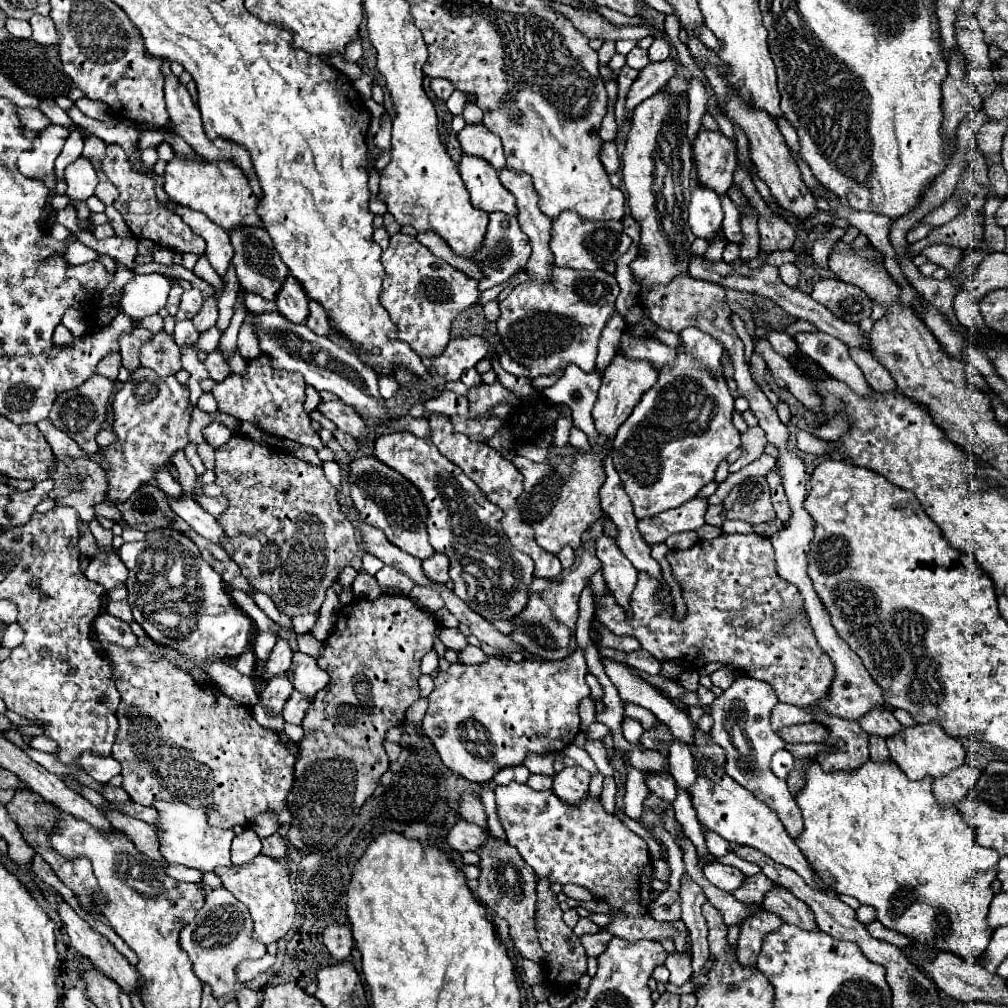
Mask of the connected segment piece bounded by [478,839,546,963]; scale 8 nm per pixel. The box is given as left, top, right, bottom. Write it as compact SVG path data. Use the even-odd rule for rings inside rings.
M488 839L490 843L484 845L484 849L478 851L480 855L480 887L478 887L478 899L486 903L488 909L492 909L498 917L502 917L510 927L510 937L520 951L524 959L530 959L534 963L544 963L546 953L542 951L538 937L536 937L536 875L532 867L520 857L516 847L510 847L506 841Z

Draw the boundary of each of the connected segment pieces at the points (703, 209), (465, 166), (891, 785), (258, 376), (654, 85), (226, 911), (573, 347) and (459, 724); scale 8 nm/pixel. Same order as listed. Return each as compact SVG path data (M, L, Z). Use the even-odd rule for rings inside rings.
M694 185L688 213L690 213L688 219L690 229L696 237L702 237L708 243L712 243L716 235L722 231L724 211L718 195L712 195L712 191L704 191L704 187Z
M462 155L460 175L476 209L482 209L486 213L502 211L506 215L518 215L516 199L502 187L498 173L492 171L484 159Z
M812 759L806 765L806 785L804 789L796 795L796 803L802 811L802 819L804 819L804 833L796 839L796 845L800 847L800 851L806 855L806 859L812 863L812 867L816 867L816 873L824 879L824 885L832 887L836 891L836 895L852 895L856 897L862 905L874 907L876 909L876 919L892 929L898 931L906 937L912 939L912 947L916 951L920 951L920 955L924 957L932 957L936 951L950 951L958 957L962 957L964 961L968 961L970 965L982 965L986 951L988 951L988 943L990 937L994 933L994 929L988 925L986 917L988 917L988 907L990 901L994 897L992 891L992 881L998 875L998 859L1000 855L992 849L984 849L976 843L976 835L972 831L972 827L966 823L966 819L958 813L958 811L942 811L934 799L932 793L932 779L920 779L920 781L910 781L898 767L896 763L872 763L868 761L864 767L852 771L852 773L824 773L822 767Z
M260 355L248 361L248 373L244 377L240 375L226 377L222 383L216 383L212 395L218 403L218 411L228 413L240 421L256 423L262 431L270 435L320 449L322 447L320 435L312 429L310 417L304 411L304 397L306 397L304 391L306 383L304 379L300 379L300 375L274 369L268 363L268 357Z
M666 59L666 61L660 61L660 63L646 65L638 73L638 77L634 79L634 83L630 87L630 93L628 93L628 99L626 99L628 115L632 117L632 111L636 109L636 105L646 101L654 93L658 93L664 87L664 83L676 73L676 69L678 69L678 63L674 59Z
M224 887L212 889L206 895L204 907L198 915L180 931L180 947L188 953L196 975L202 983L212 987L212 995L224 997L234 991L236 985L236 965L244 959L260 959L266 955L266 947L256 943L250 937L252 933L252 917L248 909Z
M554 267L548 283L526 281L514 287L512 293L500 301L500 317L496 321L500 341L508 355L530 371L530 379L554 375L556 371L564 371L568 365L592 373L600 333L614 311L618 293L620 287L614 275L606 271Z
M576 647L576 651L572 655L568 655L566 659L560 659L560 661L522 661L522 663L514 663L514 661L508 661L504 663L502 659L496 659L496 657L488 657L488 663L482 663L482 665L450 665L448 671L440 671L438 677L434 679L434 691L430 693L428 701L430 701L430 707L424 715L424 721L422 721L422 729L424 733L430 737L430 741L434 743L442 763L452 769L456 775L464 777L466 781L472 781L472 783L486 783L490 781L500 769L504 767L514 767L514 765L522 765L526 755L528 753L536 753L536 755L544 755L544 753L556 753L556 751L562 751L564 747L572 745L574 743L574 737L578 735L580 731L580 717L578 717L578 705L580 705L580 699L584 699L588 695L588 685L584 681L586 677L586 659L584 659L584 649L582 647Z

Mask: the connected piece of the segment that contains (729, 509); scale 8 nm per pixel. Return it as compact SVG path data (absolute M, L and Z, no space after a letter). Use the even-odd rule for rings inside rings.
M748 477L742 481L728 493L722 505L726 509L726 519L740 519L750 525L776 521L764 477Z

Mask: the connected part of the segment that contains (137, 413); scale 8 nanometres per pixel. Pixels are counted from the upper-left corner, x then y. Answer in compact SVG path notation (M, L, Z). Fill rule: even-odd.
M142 369L136 371L136 375L132 375L114 395L114 433L118 435L118 443L110 445L104 451L98 451L102 455L104 461L110 463L110 477L108 477L108 493L106 493L106 501L110 505L120 505L124 503L140 485L148 483L154 479L154 471L158 467L168 465L168 455L172 455L172 451L184 449L188 445L188 425L190 425L190 407L188 407L188 387L180 385L176 381L176 377L168 377L168 379L160 379L152 369Z

